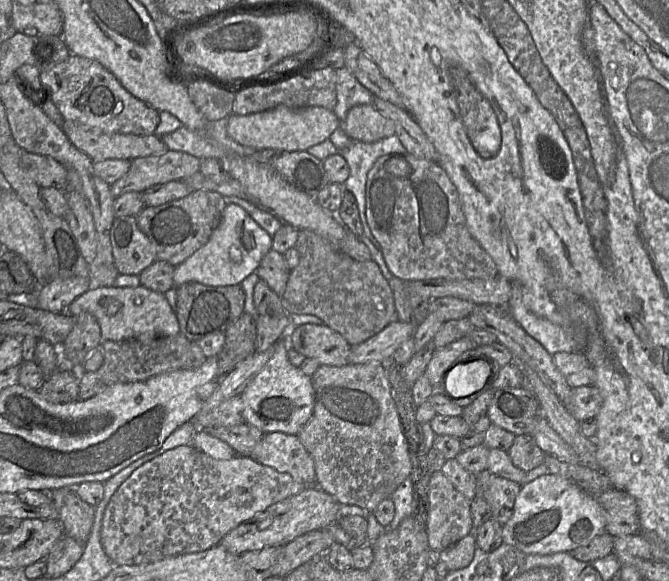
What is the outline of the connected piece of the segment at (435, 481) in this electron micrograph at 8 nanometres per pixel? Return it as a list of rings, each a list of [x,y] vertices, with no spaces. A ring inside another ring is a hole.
[[[442,471],[432,473],[429,484],[429,511],[426,521],[430,549],[443,551],[473,533],[474,529],[471,500],[459,492]]]

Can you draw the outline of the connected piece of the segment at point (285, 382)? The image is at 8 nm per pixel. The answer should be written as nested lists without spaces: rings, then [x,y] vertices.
[[[289,332],[278,340],[272,357],[240,395],[244,404],[244,423],[256,427],[264,434],[283,432],[297,435],[313,412],[314,390],[311,377],[290,363],[288,348]]]

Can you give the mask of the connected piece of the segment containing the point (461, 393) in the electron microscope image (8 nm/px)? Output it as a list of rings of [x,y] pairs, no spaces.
[[[477,360],[453,366],[444,377],[444,388],[449,397],[464,398],[486,388],[490,378],[487,363]]]

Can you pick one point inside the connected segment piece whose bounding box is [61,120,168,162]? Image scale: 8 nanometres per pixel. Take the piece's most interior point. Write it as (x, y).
(99, 146)

